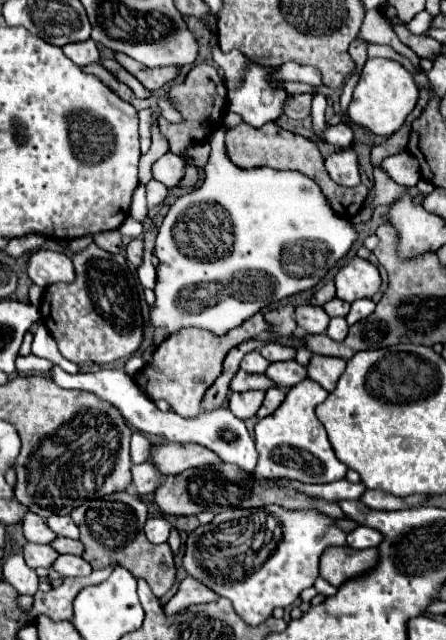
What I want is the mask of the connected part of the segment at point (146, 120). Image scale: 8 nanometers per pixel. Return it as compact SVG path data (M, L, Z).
M142 109L142 111L138 111L138 117L140 117L142 153L146 153L150 149L150 143L152 143L152 117L154 117L154 113L150 109Z

